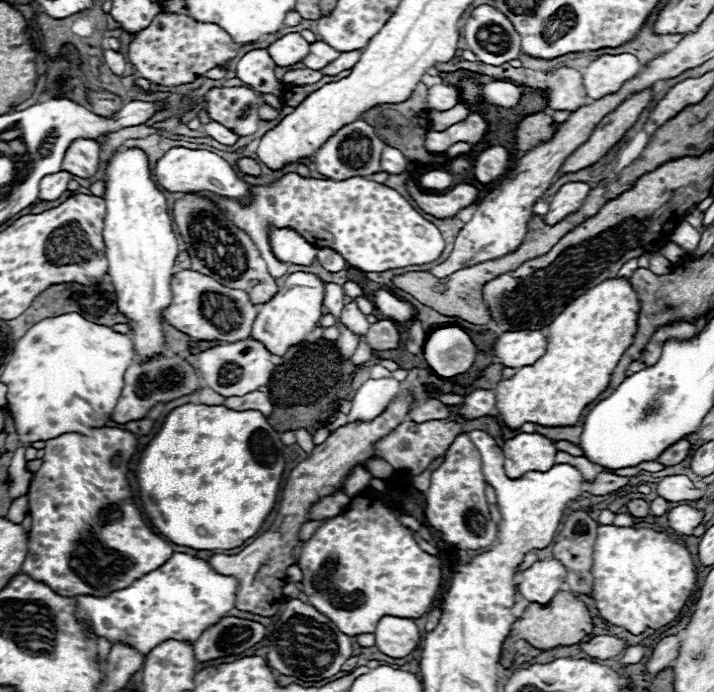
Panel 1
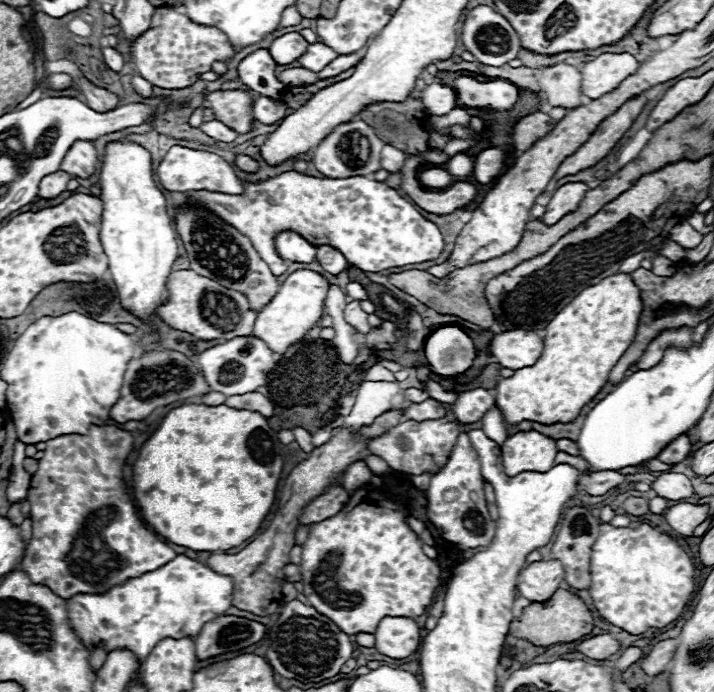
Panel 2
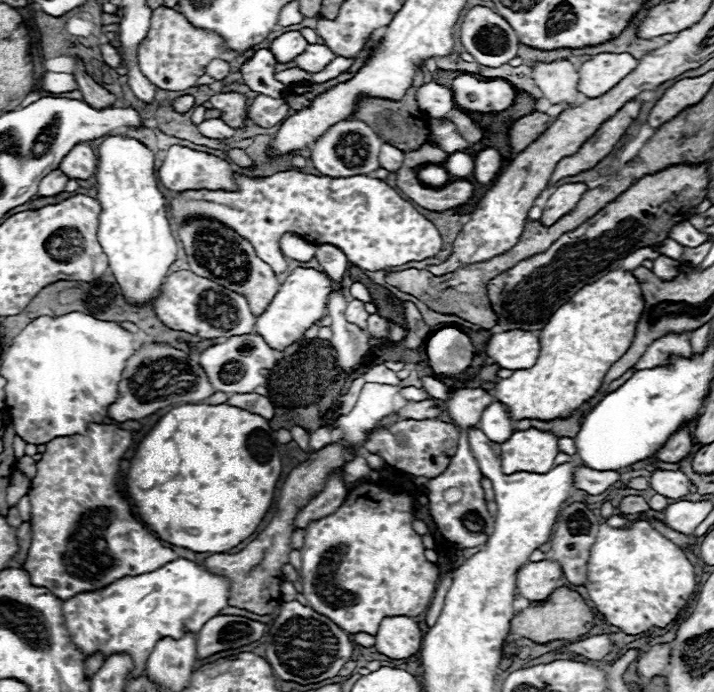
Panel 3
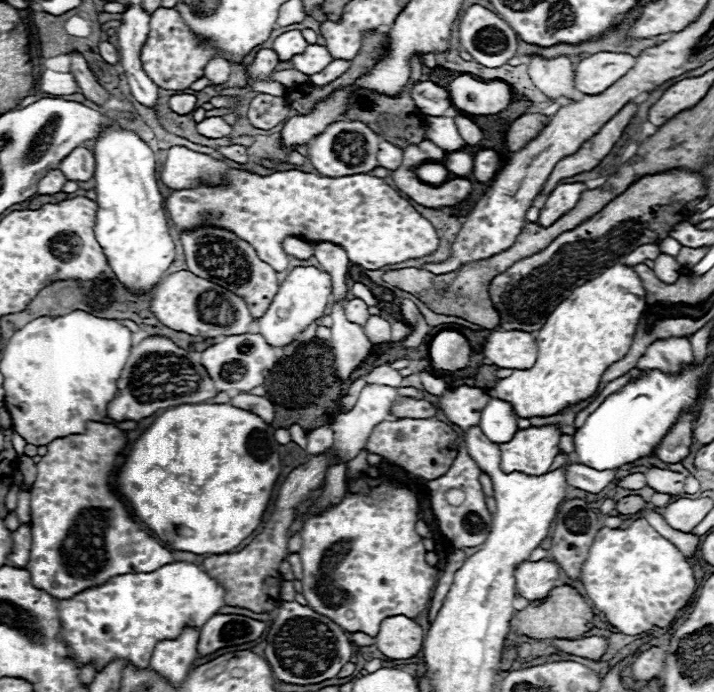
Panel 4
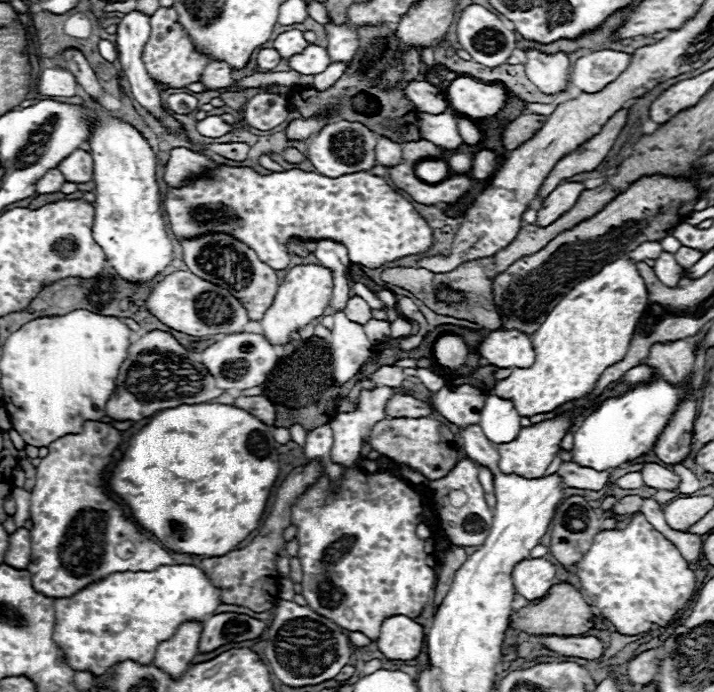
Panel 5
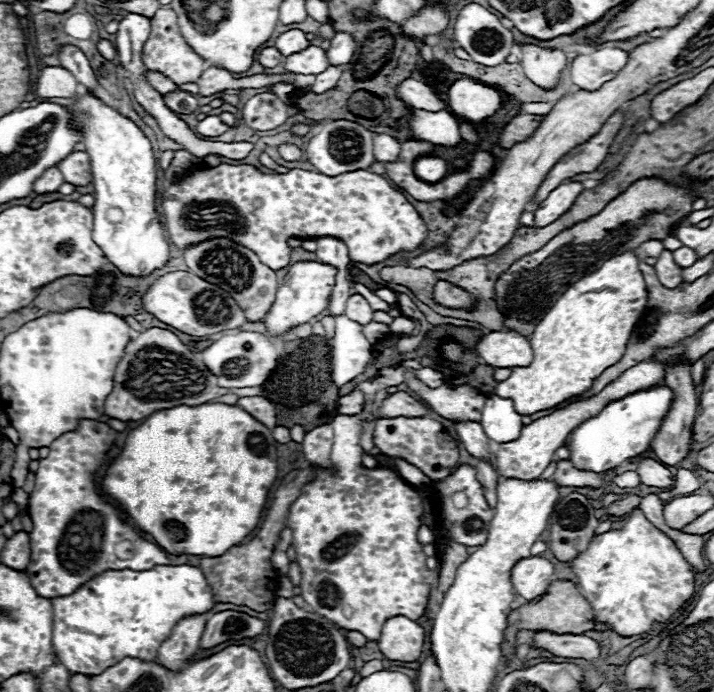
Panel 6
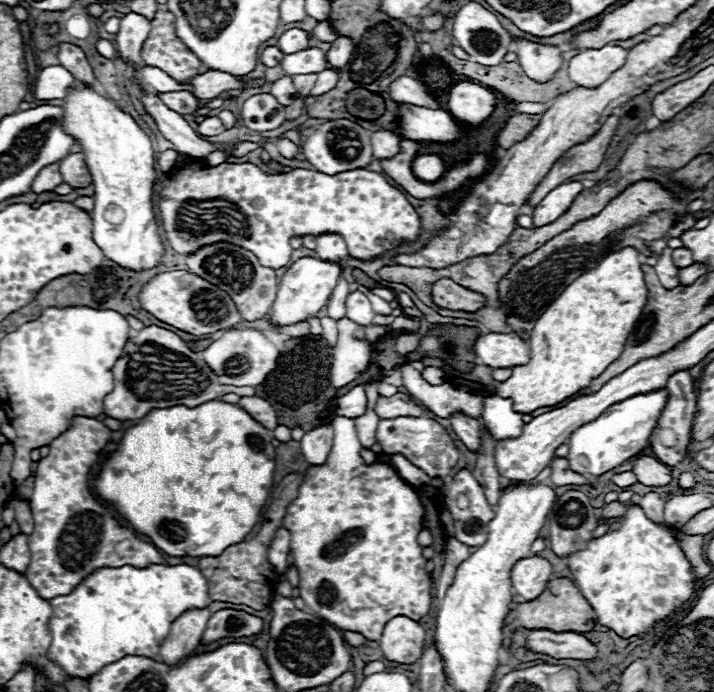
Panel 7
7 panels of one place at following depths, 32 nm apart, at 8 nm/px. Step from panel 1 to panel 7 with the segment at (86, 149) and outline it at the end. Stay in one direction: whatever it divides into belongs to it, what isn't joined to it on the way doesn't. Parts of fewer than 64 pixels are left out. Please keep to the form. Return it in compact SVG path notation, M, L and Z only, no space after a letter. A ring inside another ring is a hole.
M82 152L68 154L58 164L60 164L60 172L62 172L62 178L66 184L70 184L74 188L84 188L84 186L92 184L92 176L90 176L86 158Z

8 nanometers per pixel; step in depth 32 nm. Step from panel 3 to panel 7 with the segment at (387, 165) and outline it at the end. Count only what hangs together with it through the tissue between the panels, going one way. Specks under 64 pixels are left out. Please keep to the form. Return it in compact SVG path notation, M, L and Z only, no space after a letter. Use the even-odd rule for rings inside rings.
M372 132L372 148L374 148L374 158L386 160L398 154L400 138L390 132Z

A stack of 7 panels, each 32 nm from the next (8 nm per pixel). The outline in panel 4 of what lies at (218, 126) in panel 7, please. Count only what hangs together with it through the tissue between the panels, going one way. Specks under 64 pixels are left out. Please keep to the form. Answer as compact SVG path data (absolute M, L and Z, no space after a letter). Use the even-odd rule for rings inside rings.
M204 118L198 126L198 132L206 138L224 138L232 136L232 126L228 126L222 118Z

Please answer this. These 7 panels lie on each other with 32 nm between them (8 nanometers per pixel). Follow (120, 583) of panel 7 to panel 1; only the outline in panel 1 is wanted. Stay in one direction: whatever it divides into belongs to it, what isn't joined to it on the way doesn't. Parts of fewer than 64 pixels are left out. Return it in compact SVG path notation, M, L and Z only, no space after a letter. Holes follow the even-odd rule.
M174 552L160 568L134 580L134 584L124 590L112 592L106 598L78 596L76 600L80 608L78 616L90 618L98 636L106 636L112 644L126 640L146 656L166 640L194 644L206 628L228 616L236 606L236 592L238 582L232 576L218 574L202 558Z

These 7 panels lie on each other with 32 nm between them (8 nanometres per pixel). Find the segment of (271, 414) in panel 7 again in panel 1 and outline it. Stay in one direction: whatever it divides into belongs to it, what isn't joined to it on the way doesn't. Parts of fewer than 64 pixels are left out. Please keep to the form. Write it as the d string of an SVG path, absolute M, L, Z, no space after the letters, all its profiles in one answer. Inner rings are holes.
M250 392L244 396L230 396L224 400L226 408L254 408L258 412L262 412L264 416L272 414L272 402L262 394L262 392Z

